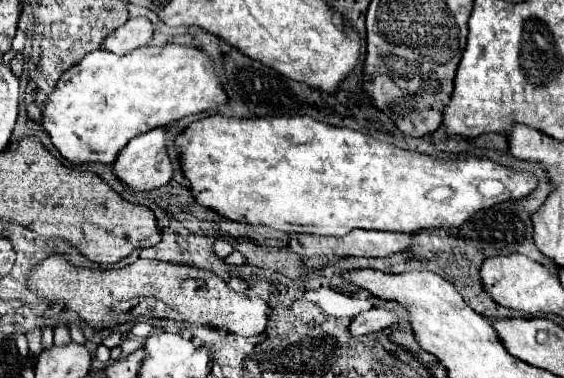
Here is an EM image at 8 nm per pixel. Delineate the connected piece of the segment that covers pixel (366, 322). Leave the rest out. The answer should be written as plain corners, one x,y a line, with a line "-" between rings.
370,309
370,311
364,311
364,313
360,313
352,319
350,331
352,331
352,335
366,335
366,333
388,329
394,323
398,323
398,313
396,311

